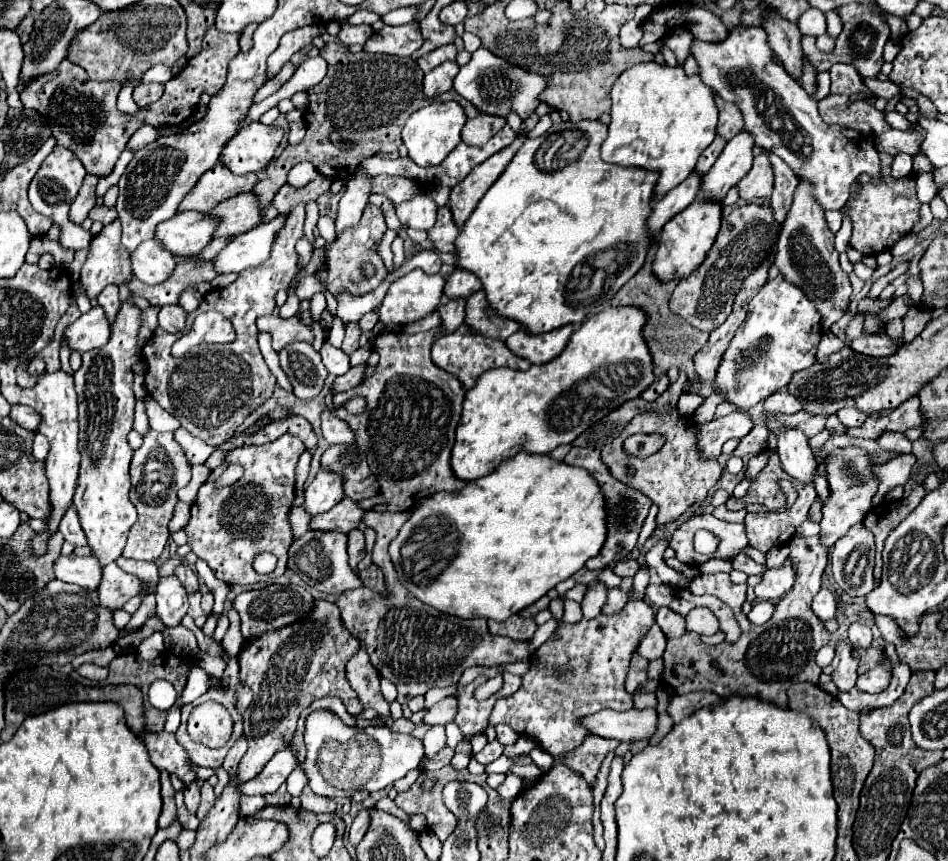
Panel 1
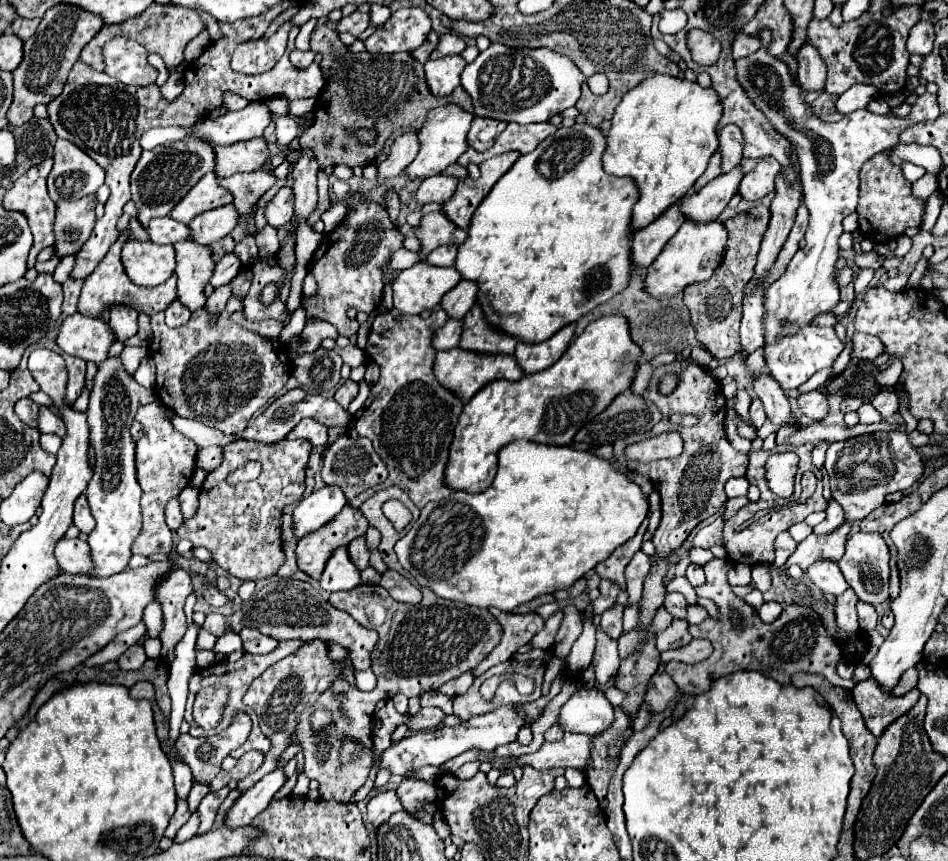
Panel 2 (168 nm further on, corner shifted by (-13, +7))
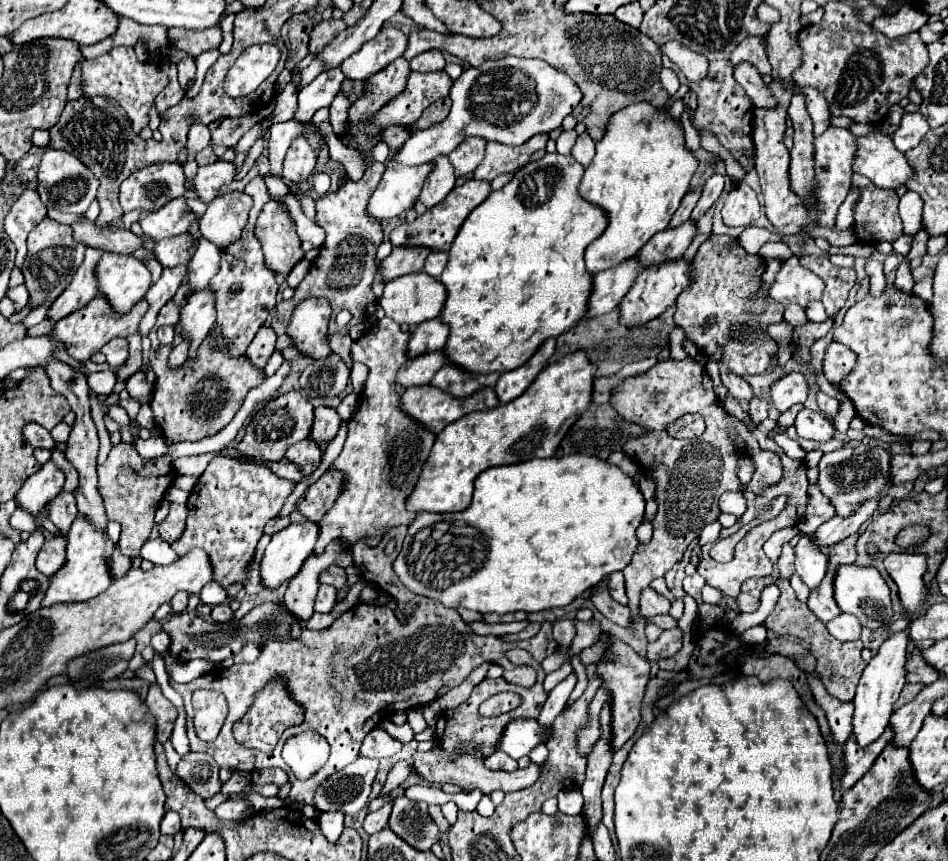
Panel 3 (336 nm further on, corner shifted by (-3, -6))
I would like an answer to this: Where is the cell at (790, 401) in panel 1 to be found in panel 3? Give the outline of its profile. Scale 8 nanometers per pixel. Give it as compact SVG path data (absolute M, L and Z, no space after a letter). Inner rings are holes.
M803 409L797 415L795 429L797 429L799 437L811 439L811 441L829 441L835 435L835 427L825 415L819 415L819 413L807 411L807 409Z

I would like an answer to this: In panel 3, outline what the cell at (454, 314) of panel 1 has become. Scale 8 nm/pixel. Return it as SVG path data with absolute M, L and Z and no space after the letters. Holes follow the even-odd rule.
M441 351L437 353L427 353L425 357L417 357L413 361L407 361L399 373L397 373L397 385L403 389L409 387L419 387L419 385L429 385L431 377L443 367L443 357Z

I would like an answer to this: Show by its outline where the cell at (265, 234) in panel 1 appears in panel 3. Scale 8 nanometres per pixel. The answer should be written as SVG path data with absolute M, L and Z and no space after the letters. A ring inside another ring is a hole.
M209 289L193 293L179 313L181 337L189 339L189 357L187 357L189 361L197 357L197 349L211 331L213 323L215 323L215 309L213 309L213 297L209 297Z

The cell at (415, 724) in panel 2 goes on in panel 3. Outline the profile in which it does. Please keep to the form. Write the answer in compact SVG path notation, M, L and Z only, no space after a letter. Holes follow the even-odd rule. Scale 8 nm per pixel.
M375 727L373 731L367 733L361 749L359 749L359 757L369 757L369 759L385 759L385 757L393 757L397 751L401 751L401 743L391 739L383 729Z

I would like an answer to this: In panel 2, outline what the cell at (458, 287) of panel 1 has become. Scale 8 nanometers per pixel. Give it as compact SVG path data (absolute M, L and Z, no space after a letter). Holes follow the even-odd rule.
M463 278L455 288L451 288L443 296L441 306L447 310L449 318L463 318L471 310L471 306L475 304L477 292L479 292L479 284Z

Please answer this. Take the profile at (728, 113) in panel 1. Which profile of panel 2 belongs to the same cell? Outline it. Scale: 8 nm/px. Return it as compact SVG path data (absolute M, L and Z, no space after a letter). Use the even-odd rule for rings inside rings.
M727 124L723 126L723 130L719 132L719 150L723 156L723 172L729 172L731 168L735 168L741 158L743 158L743 134L739 130L739 126L735 124Z

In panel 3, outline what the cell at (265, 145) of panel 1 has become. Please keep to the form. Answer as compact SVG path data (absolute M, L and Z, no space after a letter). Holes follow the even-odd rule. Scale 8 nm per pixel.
M219 159L217 163L199 167L199 171L197 171L195 179L193 179L193 187L195 187L197 197L203 203L209 203L217 195L219 187L231 183L233 177L235 177L235 165Z

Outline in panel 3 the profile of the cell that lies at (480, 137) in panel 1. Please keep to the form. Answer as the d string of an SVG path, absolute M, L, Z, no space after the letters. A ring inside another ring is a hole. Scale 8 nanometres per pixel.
M469 137L469 141L463 141L453 153L449 153L449 159L455 167L455 177L465 177L475 171L475 167L485 157L485 145L487 141L481 141L479 137Z

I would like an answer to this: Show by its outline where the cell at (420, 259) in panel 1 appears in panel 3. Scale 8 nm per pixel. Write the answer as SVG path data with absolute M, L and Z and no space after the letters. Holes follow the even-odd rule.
M429 253L429 257L425 259L425 273L433 275L435 279L439 279L439 275L443 273L443 269L447 267L447 253Z

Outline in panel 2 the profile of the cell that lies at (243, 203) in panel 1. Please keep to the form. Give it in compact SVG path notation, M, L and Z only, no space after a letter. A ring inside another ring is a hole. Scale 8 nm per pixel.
M225 204L215 210L207 210L189 222L191 240L199 244L219 242L237 226L237 220L239 220L239 212L235 204Z

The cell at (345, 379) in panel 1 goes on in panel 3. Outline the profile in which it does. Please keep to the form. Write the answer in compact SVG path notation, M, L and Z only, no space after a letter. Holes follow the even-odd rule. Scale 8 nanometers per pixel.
M317 407L309 439L315 441L315 443L331 441L337 435L339 425L341 425L341 419L339 419L335 409L331 409L331 407Z

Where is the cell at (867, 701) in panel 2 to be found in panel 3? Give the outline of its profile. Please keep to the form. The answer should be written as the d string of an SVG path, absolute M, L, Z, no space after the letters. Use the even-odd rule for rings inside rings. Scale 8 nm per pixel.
M889 727L881 735L881 739L877 739L873 745L865 749L857 749L857 745L853 745L853 737L849 737L849 741L845 743L845 753L843 753L841 789L851 789L871 769L873 761L879 757L879 753L885 749L887 743L889 743Z

